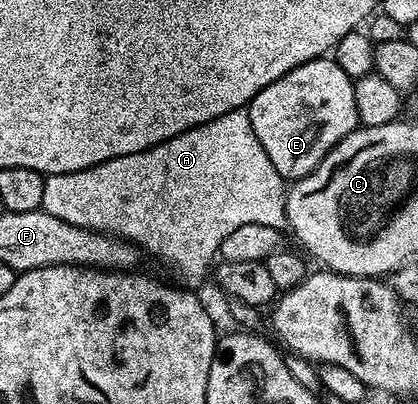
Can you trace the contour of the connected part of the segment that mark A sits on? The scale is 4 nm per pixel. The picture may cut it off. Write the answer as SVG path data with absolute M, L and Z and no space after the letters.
M242 109L223 113L223 117L187 129L179 133L179 137L171 137L151 149L127 153L127 157L115 157L75 173L46 175L41 210L51 213L51 217L59 217L59 221L67 221L67 225L79 225L101 235L124 239L144 254L146 251L162 259L190 283L186 283L190 288L197 289L205 279L209 262L211 267L223 241L227 241L227 236L235 233L239 225L286 226L286 190L287 181L279 169L271 165L267 149L259 145L259 137L255 137L255 129L251 129L248 110Z

